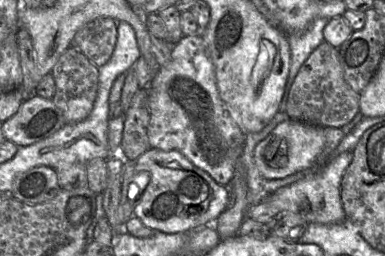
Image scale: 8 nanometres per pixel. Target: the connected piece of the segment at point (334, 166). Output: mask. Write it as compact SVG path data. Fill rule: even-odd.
M350 151L341 153L337 157L332 157L314 176L279 188L262 202L268 202L277 208L280 213L294 213L308 224L333 224L342 222L347 216L341 200L341 182L352 160L353 152Z

